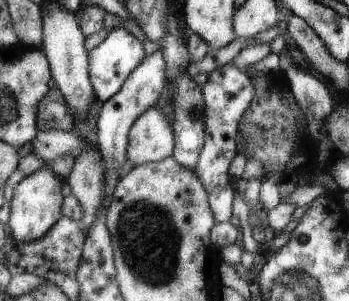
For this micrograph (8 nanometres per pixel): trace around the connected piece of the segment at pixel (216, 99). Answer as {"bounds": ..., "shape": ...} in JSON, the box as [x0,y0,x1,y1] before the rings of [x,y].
{"bounds":[194,62,254,223],"shape":[[[229,62],[206,74],[206,82],[200,87],[204,102],[203,128],[205,138],[197,157],[194,172],[209,196],[211,212],[214,212],[216,223],[227,223],[231,218],[231,202],[233,202],[232,180],[227,167],[235,156],[235,137],[242,120],[242,114],[250,106],[254,98],[254,86],[251,78]]]}

